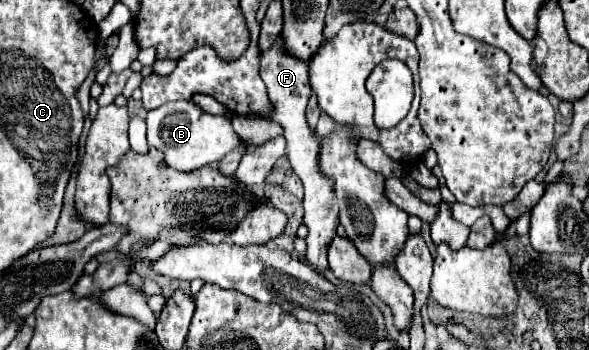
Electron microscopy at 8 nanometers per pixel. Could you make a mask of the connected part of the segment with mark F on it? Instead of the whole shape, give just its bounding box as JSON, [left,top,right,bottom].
[260,38,340,272]

